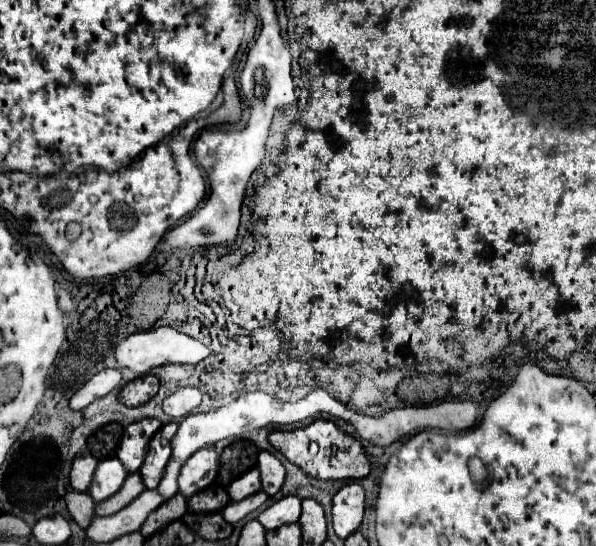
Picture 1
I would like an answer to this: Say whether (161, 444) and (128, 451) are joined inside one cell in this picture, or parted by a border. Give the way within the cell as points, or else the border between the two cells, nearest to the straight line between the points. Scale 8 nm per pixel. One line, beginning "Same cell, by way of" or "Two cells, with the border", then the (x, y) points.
Two cells, with the border (138, 472), (145, 461), (149, 442), (161, 430), (163, 424)

